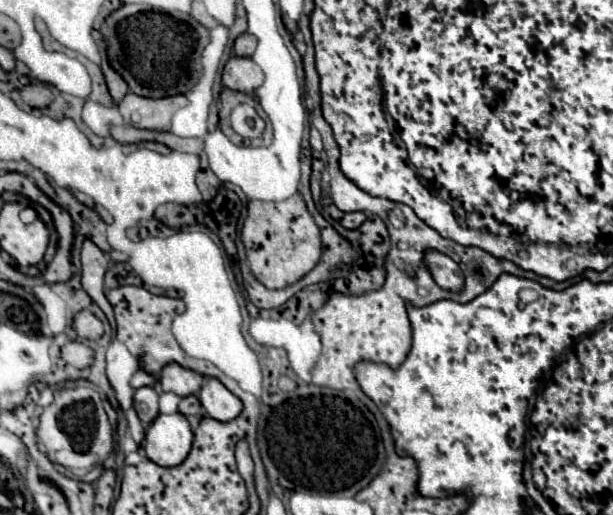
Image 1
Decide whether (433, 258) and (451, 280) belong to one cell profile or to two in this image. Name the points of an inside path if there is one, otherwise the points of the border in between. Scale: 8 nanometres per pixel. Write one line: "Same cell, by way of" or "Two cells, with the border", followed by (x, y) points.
Same cell, by way of (440, 273)

